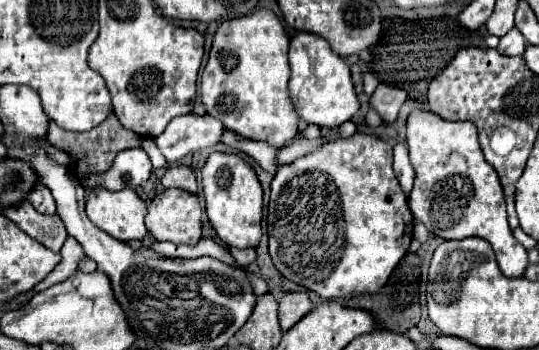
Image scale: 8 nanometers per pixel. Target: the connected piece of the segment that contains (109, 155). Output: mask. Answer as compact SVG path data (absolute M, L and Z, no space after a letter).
M109 113L101 125L97 125L95 129L91 129L87 133L69 133L69 131L63 131L55 121L51 121L49 129L47 129L47 139L51 145L55 145L57 149L61 149L69 155L69 159L71 159L69 171L77 181L83 181L89 175L101 175L105 171L109 171L109 167L113 165L113 159L119 151L141 147L141 137L129 129L123 129L123 125L117 121L115 113Z

